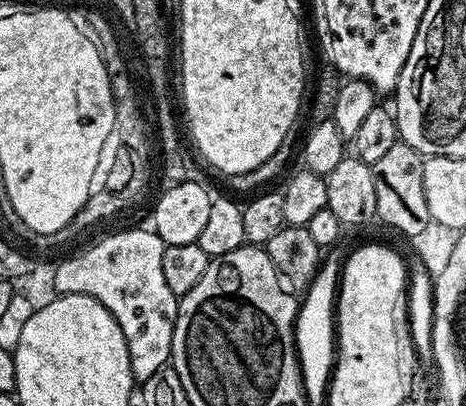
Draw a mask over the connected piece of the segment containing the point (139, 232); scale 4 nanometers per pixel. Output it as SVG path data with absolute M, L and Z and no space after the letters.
M152 228L125 229L59 262L53 273L58 294L87 295L111 311L115 323L119 323L119 331L123 331L127 339L133 380L137 383L151 379L155 371L166 368L173 352L179 298L167 287L167 278L163 276L165 246Z

